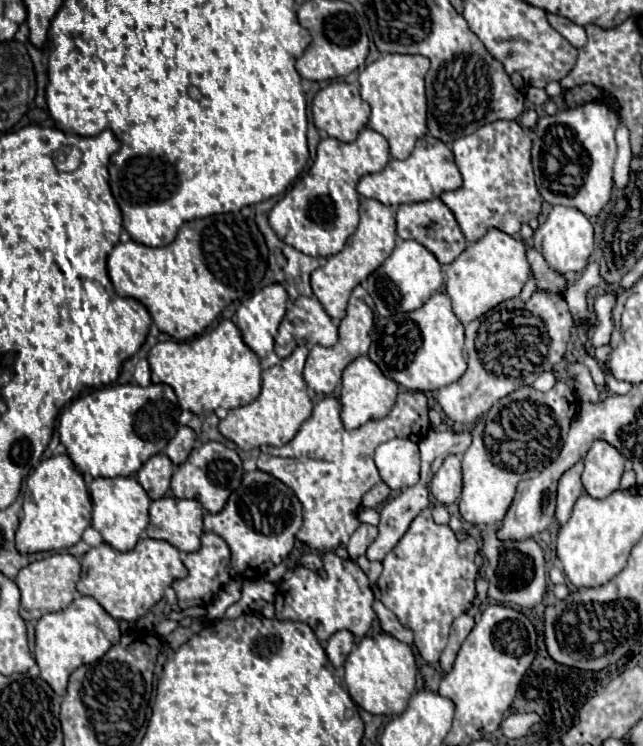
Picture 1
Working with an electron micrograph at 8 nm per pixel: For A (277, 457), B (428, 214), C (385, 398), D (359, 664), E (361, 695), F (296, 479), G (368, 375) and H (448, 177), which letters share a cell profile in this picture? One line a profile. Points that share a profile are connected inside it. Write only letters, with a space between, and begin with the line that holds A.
A F
B
C G
D E
H

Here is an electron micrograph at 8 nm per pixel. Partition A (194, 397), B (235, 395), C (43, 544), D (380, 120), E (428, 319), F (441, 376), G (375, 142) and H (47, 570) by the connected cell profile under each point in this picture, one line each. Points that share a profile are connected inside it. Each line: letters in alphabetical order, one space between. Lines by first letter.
A B
C
D
E F
G
H

